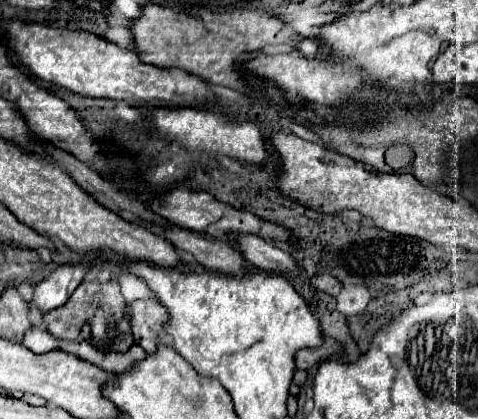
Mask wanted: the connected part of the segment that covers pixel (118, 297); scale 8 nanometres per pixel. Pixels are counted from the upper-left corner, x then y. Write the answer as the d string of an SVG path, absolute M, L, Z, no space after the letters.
M83 280L77 286L77 290L71 294L67 304L63 304L59 310L53 310L51 314L43 316L47 332L53 334L57 340L69 340L69 342L79 340L81 326L89 320L91 320L91 328L93 328L93 338L97 343L105 340L106 330L109 330L109 326L113 326L113 328L117 326L117 336L119 336L110 345L111 350L126 352L135 343L131 332L131 322L129 322L129 312L127 312L127 302L119 290L117 280L109 280L105 284L101 284L99 280L91 280L91 282Z

